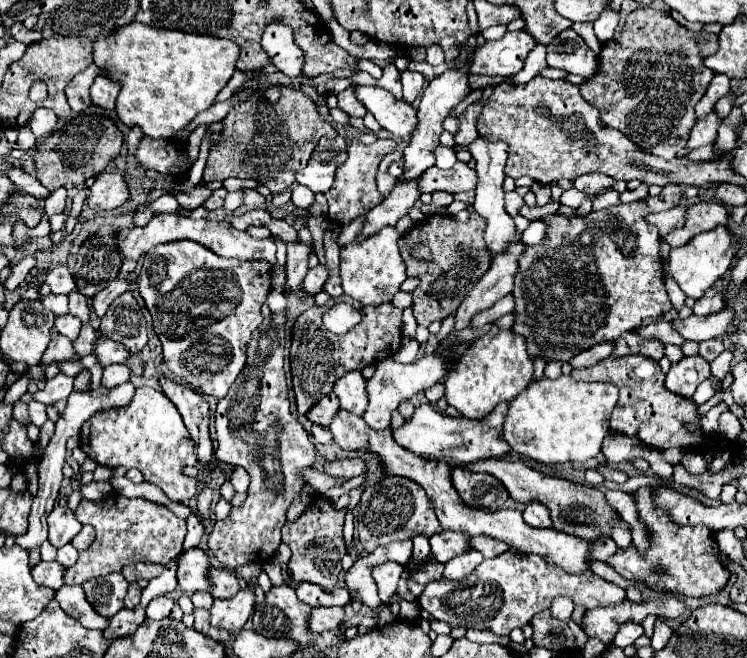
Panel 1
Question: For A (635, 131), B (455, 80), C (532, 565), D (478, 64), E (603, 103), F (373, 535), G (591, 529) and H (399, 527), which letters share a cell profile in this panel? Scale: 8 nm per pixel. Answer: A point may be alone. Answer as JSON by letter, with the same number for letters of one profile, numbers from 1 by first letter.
{"A":1,"B":2,"C":3,"D":4,"E":1,"F":5,"G":6,"H":5}

